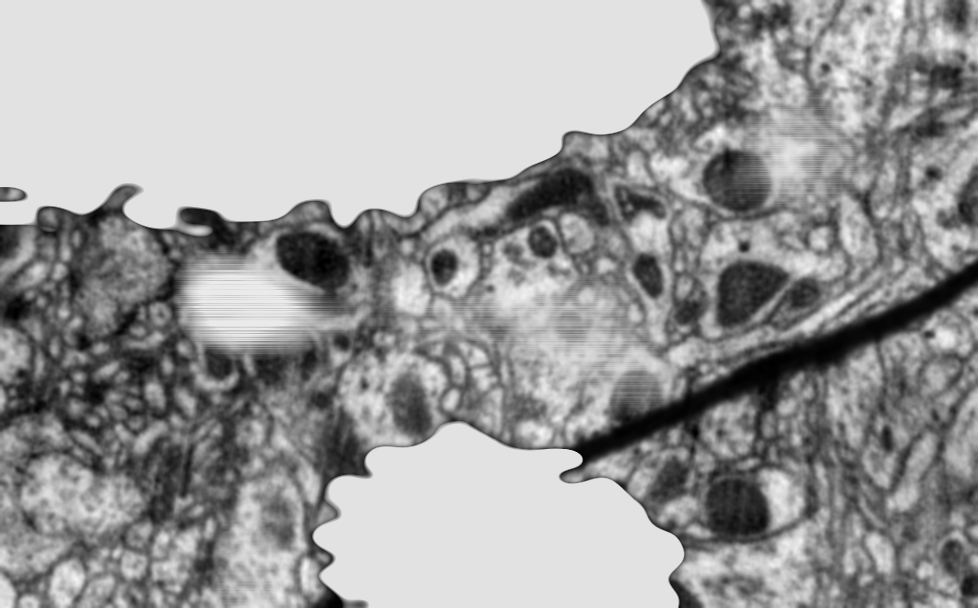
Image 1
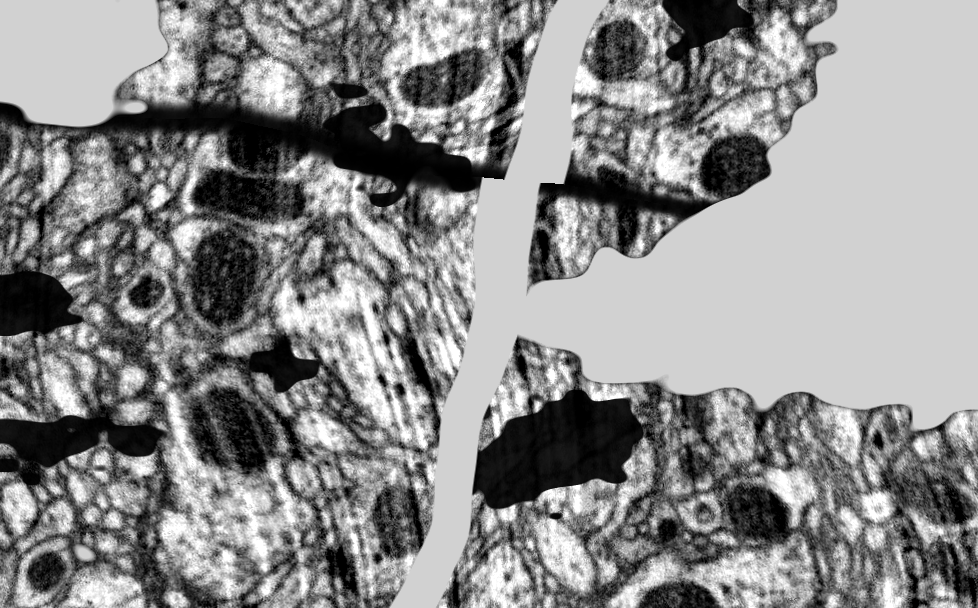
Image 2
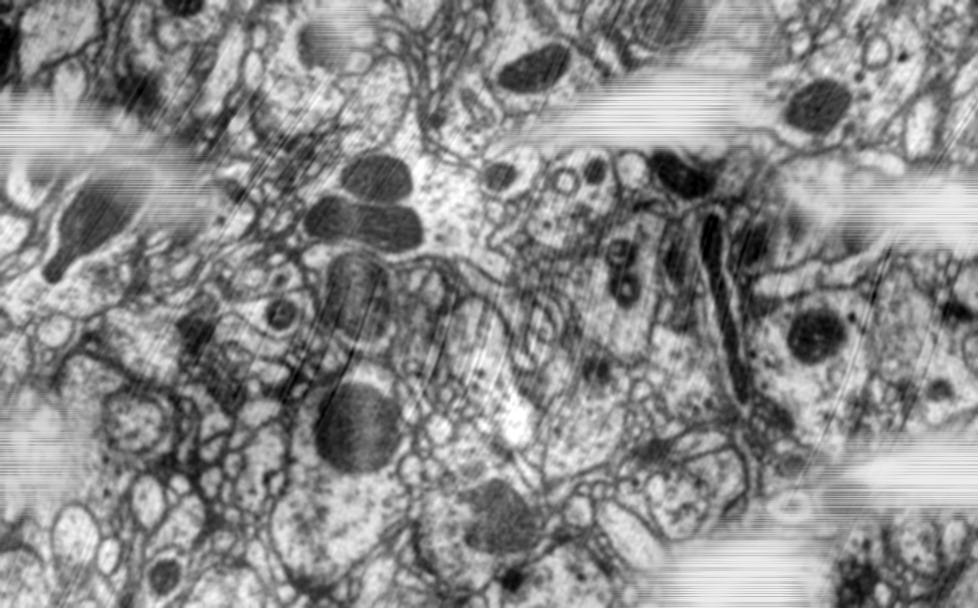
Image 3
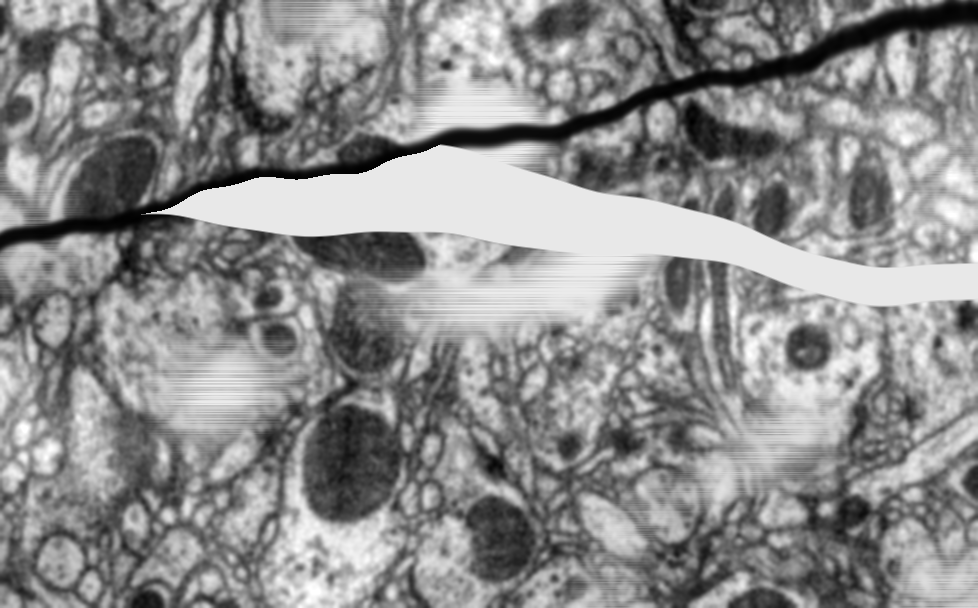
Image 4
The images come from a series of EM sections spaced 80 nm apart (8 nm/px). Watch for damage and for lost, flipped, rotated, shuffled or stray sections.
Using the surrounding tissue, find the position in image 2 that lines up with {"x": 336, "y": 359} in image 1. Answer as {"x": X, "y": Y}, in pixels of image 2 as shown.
{"x": 270, "y": 268}

